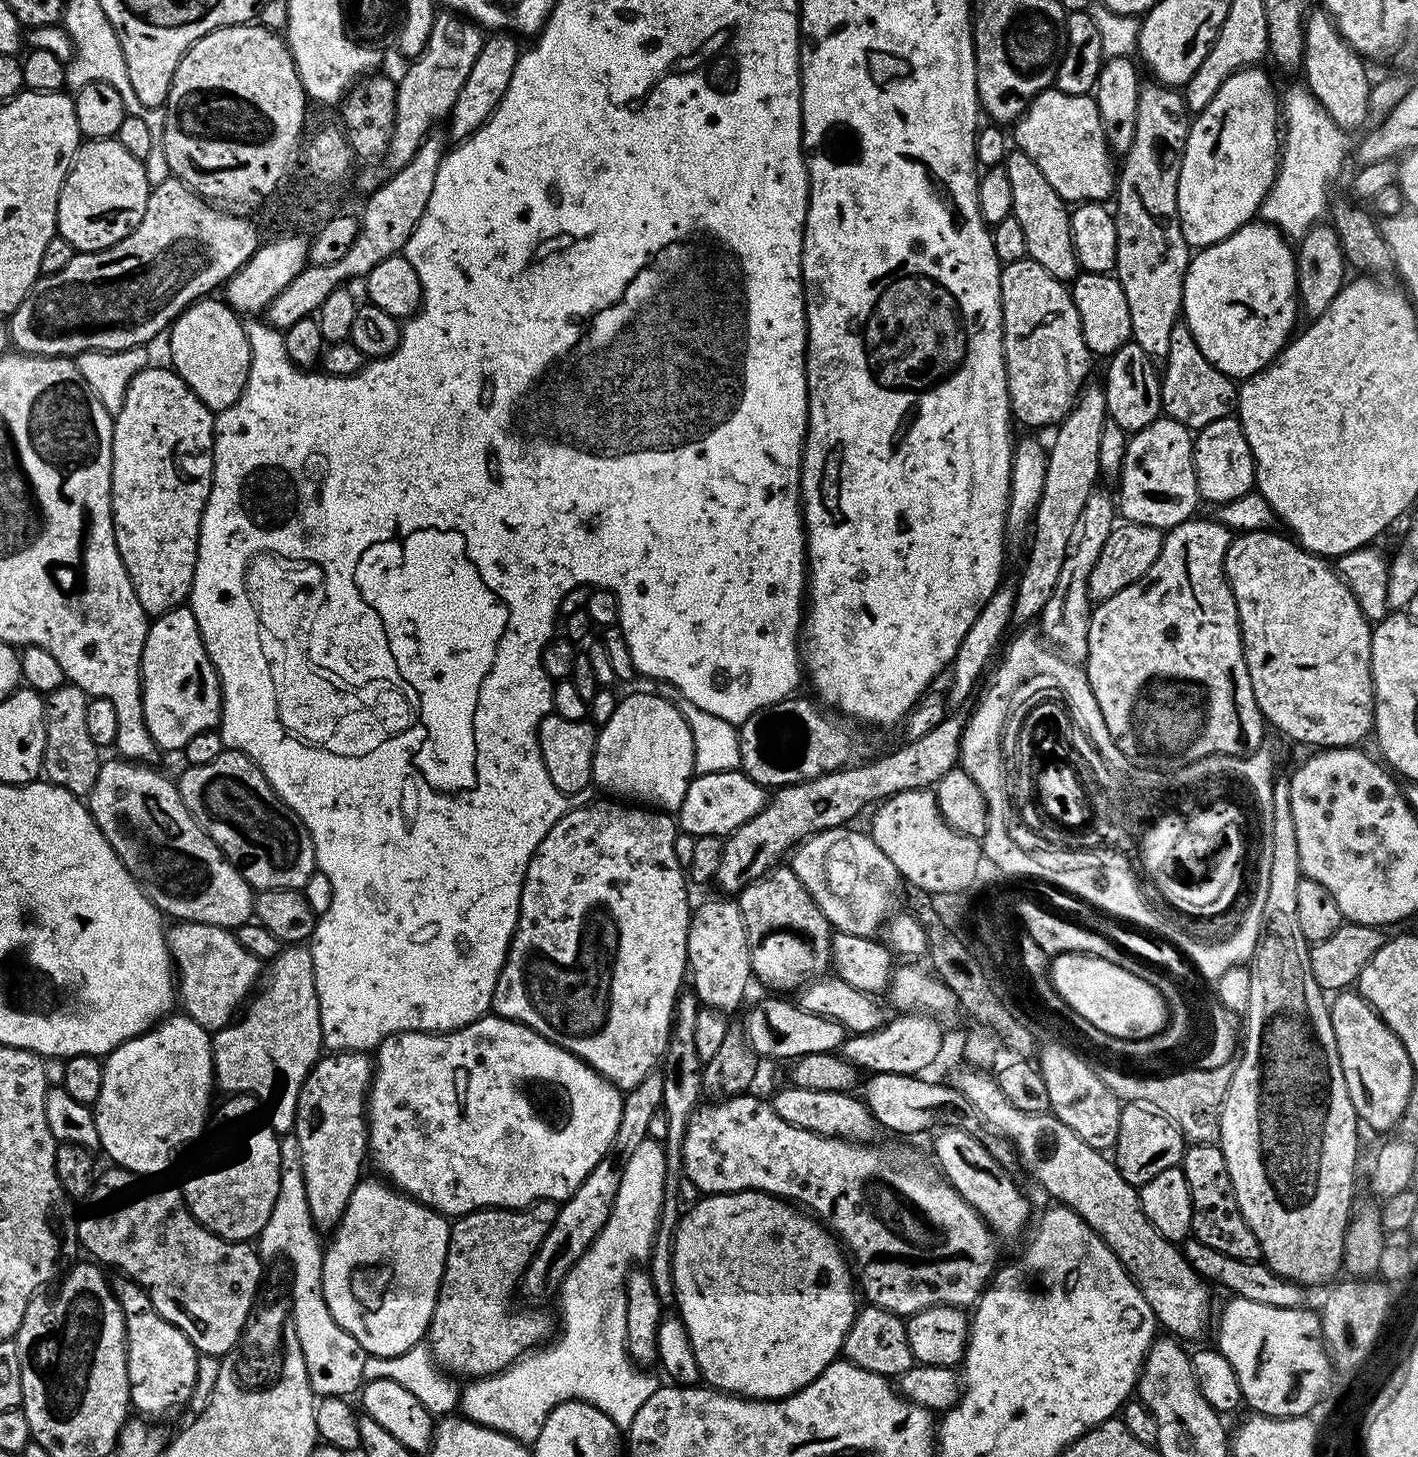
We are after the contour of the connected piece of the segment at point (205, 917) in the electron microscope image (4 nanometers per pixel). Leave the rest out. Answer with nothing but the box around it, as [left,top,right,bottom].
[86,758,254,930]

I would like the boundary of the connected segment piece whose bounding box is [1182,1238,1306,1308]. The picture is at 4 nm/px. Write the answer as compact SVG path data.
M1195 1238L1183 1241L1182 1251L1188 1263L1205 1282L1211 1282L1213 1285L1221 1284L1222 1287L1229 1288L1233 1297L1241 1296L1250 1302L1262 1302L1266 1306L1279 1308L1305 1307L1305 1289L1295 1284L1293 1280L1284 1280L1278 1274L1274 1274L1274 1270L1270 1270L1267 1264L1260 1260L1230 1258L1230 1254L1222 1254L1222 1250L1213 1250L1211 1246L1206 1246Z

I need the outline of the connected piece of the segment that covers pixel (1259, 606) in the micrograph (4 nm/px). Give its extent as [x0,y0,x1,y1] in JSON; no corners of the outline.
[1224,530,1374,750]

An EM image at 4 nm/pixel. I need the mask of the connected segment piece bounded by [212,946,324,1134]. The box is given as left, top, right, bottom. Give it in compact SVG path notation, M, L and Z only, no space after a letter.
M285 947L277 954L276 959L271 961L269 968L272 969L269 972L267 969L266 979L263 981L264 989L262 984L259 991L247 1001L243 1009L244 1017L242 1012L239 1019L212 1036L212 1067L214 1084L219 1091L221 1088L224 1094L255 1096L257 1101L263 1103L265 1100L272 1107L270 1127L277 1134L288 1134L296 1127L296 1107L302 1086L306 1082L308 1072L320 1059L324 1048L311 947Z

